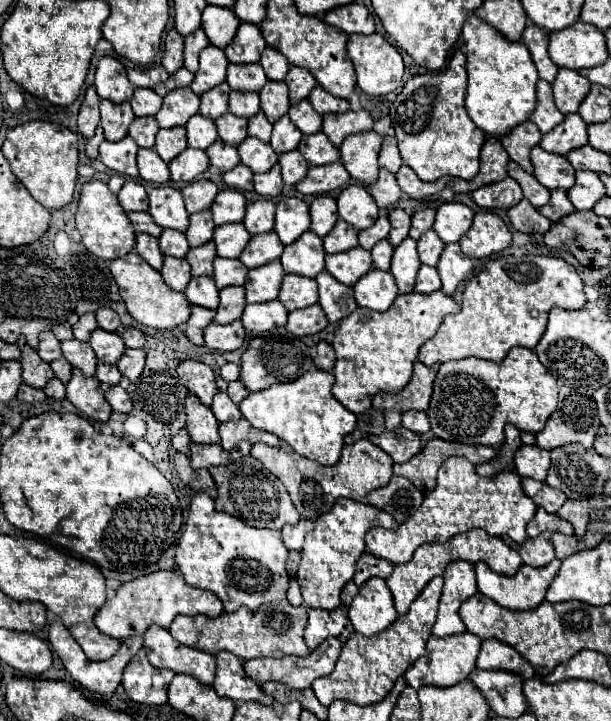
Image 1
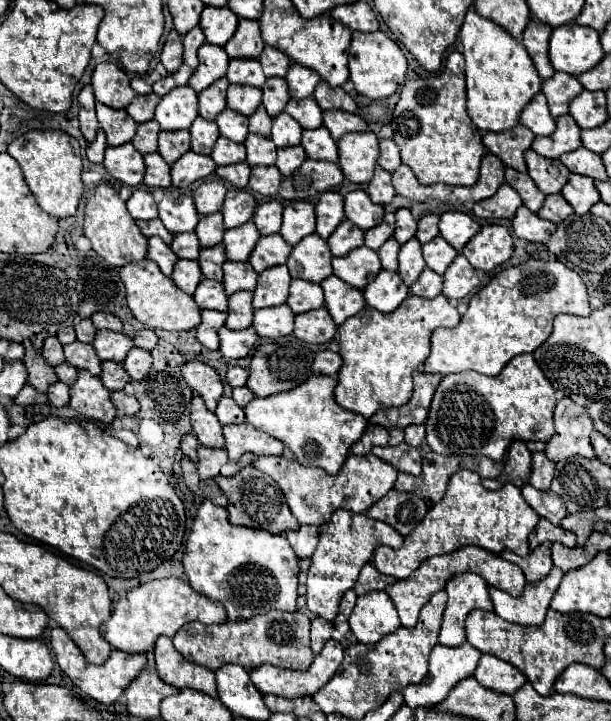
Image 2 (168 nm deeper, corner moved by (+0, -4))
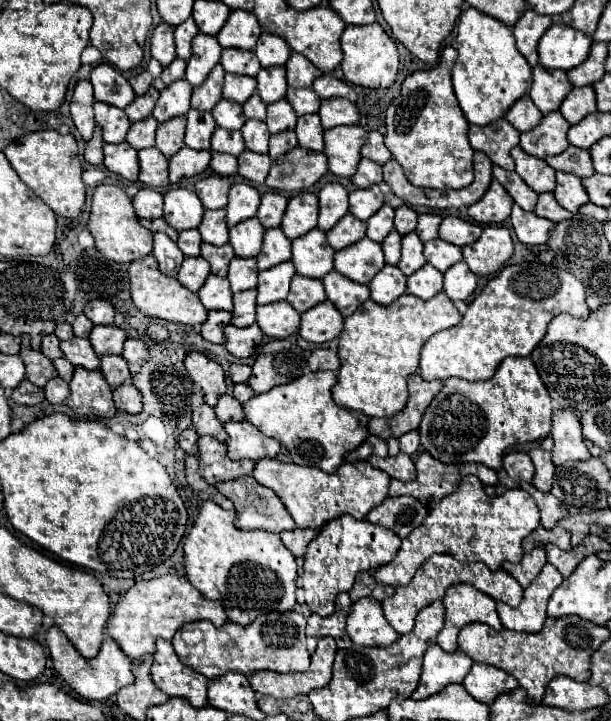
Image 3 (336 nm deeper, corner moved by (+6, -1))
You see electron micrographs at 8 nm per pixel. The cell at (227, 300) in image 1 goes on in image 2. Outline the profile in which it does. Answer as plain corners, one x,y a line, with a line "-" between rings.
239,291
229,297
229,309
225,321
227,329
247,329
251,325
251,315
253,315
251,297
253,297
251,291

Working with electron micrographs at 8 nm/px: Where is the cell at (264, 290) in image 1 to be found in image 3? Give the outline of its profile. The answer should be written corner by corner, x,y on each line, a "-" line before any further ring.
283,262
277,268
269,268
259,272
259,286
257,286
257,304
273,304
285,300
289,294
291,278
295,276
295,266
291,262

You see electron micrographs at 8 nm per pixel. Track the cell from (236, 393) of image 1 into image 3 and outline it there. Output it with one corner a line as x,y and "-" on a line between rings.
235,384
233,396
235,396
239,402
247,402
247,400
251,400
251,398
255,396
255,392
251,390
249,384

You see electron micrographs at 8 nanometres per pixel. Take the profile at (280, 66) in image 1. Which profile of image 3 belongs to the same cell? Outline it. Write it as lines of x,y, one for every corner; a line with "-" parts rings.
265,32
265,34
261,34
261,38
257,42
255,54
257,54
261,66
269,68
269,66
283,66
289,60
291,50
281,36

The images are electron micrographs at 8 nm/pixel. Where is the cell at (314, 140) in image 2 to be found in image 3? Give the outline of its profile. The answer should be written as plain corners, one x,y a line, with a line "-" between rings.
309,114
309,116
299,116
297,126
295,126
299,146
307,150
323,150
323,128
319,122
319,114

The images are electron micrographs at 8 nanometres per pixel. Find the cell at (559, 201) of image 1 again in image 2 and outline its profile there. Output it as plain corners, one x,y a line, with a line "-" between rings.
547,195
541,211
537,215
541,215
543,219
559,225
565,217
569,217
573,213
573,207
565,201
563,195

